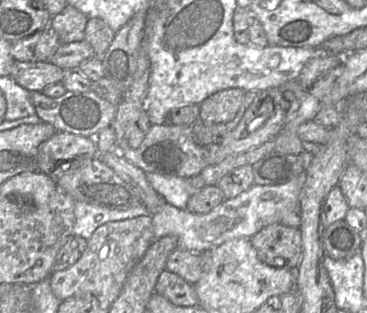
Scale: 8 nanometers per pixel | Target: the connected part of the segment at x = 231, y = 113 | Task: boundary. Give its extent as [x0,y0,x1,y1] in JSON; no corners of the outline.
[199,87,245,123]

